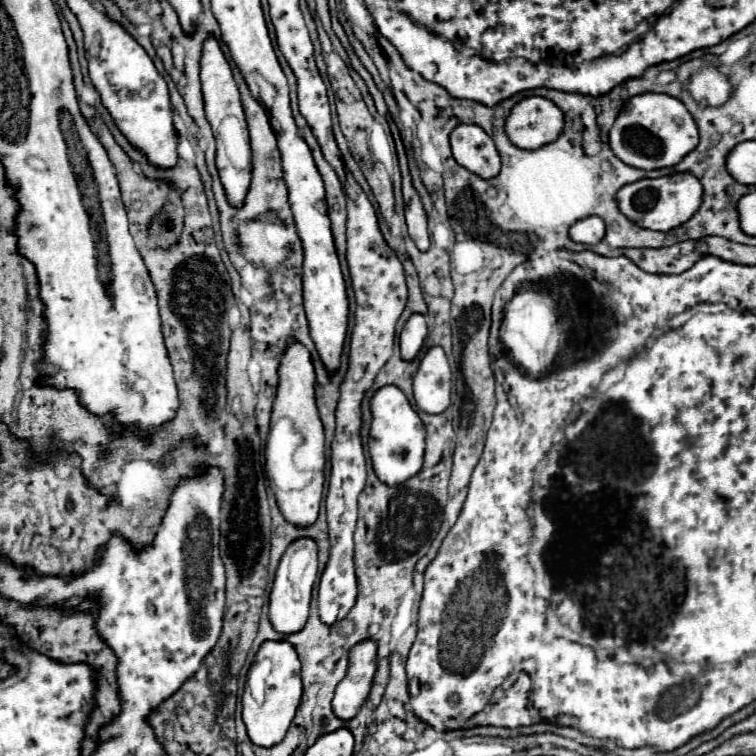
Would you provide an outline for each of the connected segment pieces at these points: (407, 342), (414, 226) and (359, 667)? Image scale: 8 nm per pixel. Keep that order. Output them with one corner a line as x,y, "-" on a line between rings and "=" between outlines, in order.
413,313
407,319
407,323
405,323
405,327
399,335
401,357
403,359
413,359
419,353
425,337
427,337
427,319
421,313
=
397,143
397,157
399,157
399,167
401,167
401,177
403,177
403,199
405,199
405,219
407,219
409,237
415,241
415,245
421,251
427,251
429,249
427,217
425,217
423,205
419,201
419,195
411,185
407,157
405,157
405,149
403,149
401,143
=
363,641
353,647
349,657
349,675
337,685
333,697
333,711
341,719
351,719
357,715
361,703
371,691
371,681
375,675
375,653
373,641

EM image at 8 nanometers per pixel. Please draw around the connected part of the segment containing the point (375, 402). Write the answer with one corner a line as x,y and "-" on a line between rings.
385,385
373,393
371,401
371,431
369,431
369,455
377,477
385,485
399,485
405,479
419,473
425,451
425,427
419,415
409,405
399,387

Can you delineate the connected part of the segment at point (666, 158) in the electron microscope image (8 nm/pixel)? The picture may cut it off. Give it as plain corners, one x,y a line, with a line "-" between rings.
641,93
631,97
609,131
609,147
613,153
623,163
647,171
677,165
697,147
697,143
699,131
691,113
679,99
663,93

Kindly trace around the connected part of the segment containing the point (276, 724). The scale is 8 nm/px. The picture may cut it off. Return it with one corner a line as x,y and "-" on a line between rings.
265,641
249,669
243,695
243,721
247,725
249,739
261,747
277,745
295,717
301,693
301,663
295,647
287,641

